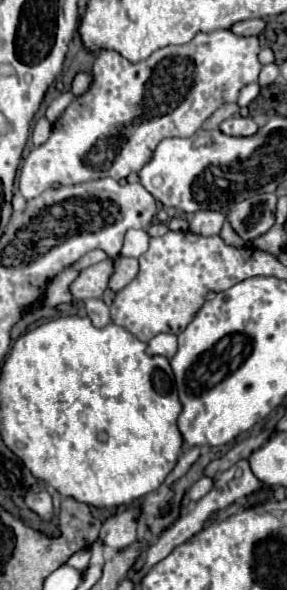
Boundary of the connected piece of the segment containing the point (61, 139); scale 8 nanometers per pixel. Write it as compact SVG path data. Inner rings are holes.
M229 29L197 33L189 43L167 45L139 63L129 63L117 51L101 49L93 63L91 87L81 97L75 97L75 101L53 125L49 139L41 147L35 147L25 159L19 175L21 195L25 199L33 199L53 183L77 185L101 177L113 177L121 181L129 173L139 171L151 159L151 153L161 139L193 135L217 107L237 101L239 91L247 83L257 81L263 67L257 59L259 49L257 37L239 37Z

